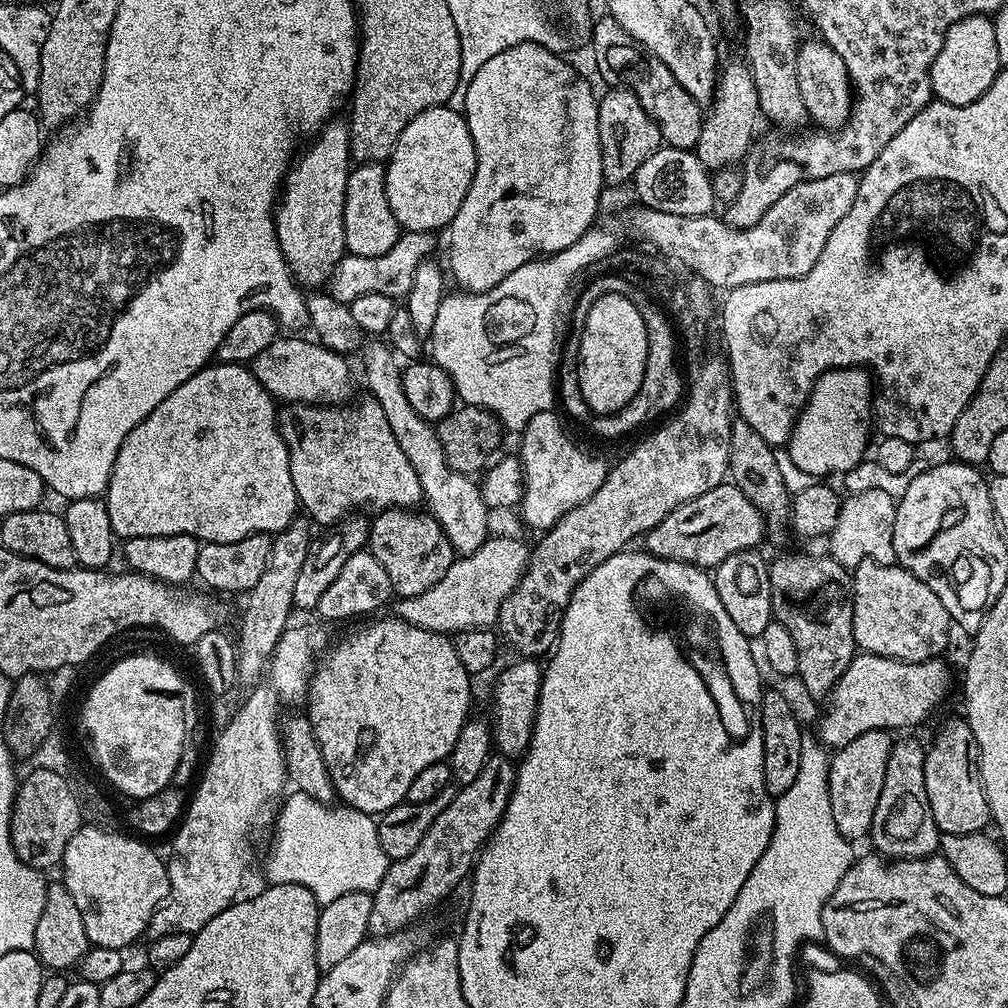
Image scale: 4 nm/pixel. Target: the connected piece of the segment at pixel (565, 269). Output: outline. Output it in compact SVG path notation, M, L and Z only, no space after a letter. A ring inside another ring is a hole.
M601 226L588 229L574 246L566 246L566 250L551 256L537 258L528 263L526 272L528 280L523 280L520 272L511 272L485 292L466 292L456 290L445 295L442 306L438 306L438 318L434 318L434 326L430 343L432 343L431 359L452 379L457 397L465 405L485 408L492 413L510 433L519 434L534 418L534 414L549 411L556 400L558 388L554 377L558 372L558 343L556 344L556 315L560 312L560 303L572 284L572 279L583 268L596 264L599 260L607 261L618 248L616 236Z

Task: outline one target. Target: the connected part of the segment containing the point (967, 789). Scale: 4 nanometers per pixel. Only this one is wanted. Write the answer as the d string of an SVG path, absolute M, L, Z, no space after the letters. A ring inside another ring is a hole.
M967 719L948 720L940 728L940 733L927 745L924 753L924 781L926 798L930 798L930 810L938 830L944 834L974 835L983 833L989 827L990 817L984 787L980 781L980 751L978 742L970 730Z

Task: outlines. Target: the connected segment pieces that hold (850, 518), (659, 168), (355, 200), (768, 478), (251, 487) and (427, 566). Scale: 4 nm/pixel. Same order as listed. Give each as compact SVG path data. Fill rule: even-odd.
M880 489L863 490L843 497L838 518L832 532L826 536L827 555L841 569L855 570L862 562L873 560L879 564L896 564L894 554L894 518L896 500Z
M662 146L650 158L638 166L634 177L634 196L641 205L654 210L662 210L666 214L682 214L683 216L706 216L713 211L712 207L717 207L718 201L712 189L712 178L709 169L702 166L702 162L696 156L695 151L687 148L670 148Z
M378 162L356 164L348 173L346 182L346 202L344 203L344 247L347 255L362 258L378 258L378 254L386 254L394 242L402 234L400 224L394 218L394 210L390 210L390 198L386 198L386 168Z
M733 419L730 430L730 458L728 459L728 476L750 502L754 502L756 509L762 514L767 539L780 544L790 536L789 520L791 518L792 499L778 470L775 458L776 448L766 443L762 434L758 434L745 420Z
M213 363L205 366L201 372L195 372L189 380L182 382L178 390L171 392L122 442L118 450L118 458L114 462L114 470L108 479L106 503L110 514L110 526L117 537L129 540L135 536L169 536L170 534L186 534L205 544L225 544L238 542L247 536L259 532L275 534L289 528L298 516L298 501L294 490L294 478L290 478L290 458L286 450L286 442L276 425L278 408L273 396L259 384L258 378L252 373L251 367L243 364Z
M393 508L381 511L377 516L380 517L371 521L366 548L374 558L378 558L382 570L386 570L393 593L403 598L430 590L430 586L450 570L454 559L442 526L424 510Z

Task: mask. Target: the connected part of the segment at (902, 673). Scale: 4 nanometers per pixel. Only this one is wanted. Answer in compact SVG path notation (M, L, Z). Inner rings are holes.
M860 652L827 697L828 709L821 714L815 735L825 748L839 750L870 730L912 728L943 702L951 684L952 672L944 658L906 662Z

